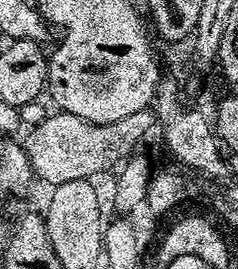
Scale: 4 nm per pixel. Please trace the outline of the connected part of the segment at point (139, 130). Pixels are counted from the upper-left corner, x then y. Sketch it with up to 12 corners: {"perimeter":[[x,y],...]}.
{"perimeter":[[148,108],[109,124],[59,110],[22,144],[48,186],[92,180],[147,138]]}

